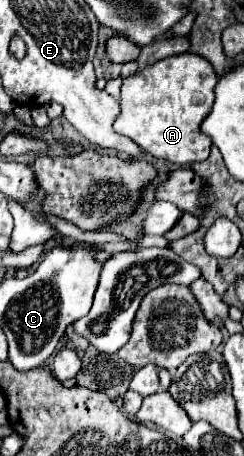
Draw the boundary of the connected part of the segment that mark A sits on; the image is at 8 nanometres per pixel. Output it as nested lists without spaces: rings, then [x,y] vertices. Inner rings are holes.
[[[191,51],[147,65],[143,71],[123,77],[121,101],[119,101],[121,113],[115,119],[115,131],[133,139],[145,153],[157,159],[167,159],[169,163],[177,163],[177,165],[193,165],[197,161],[205,161],[209,157],[211,139],[201,133],[199,125],[201,125],[201,119],[205,119],[205,115],[209,113],[209,107],[213,105],[215,85],[217,85],[217,73],[213,65],[201,55]]]

